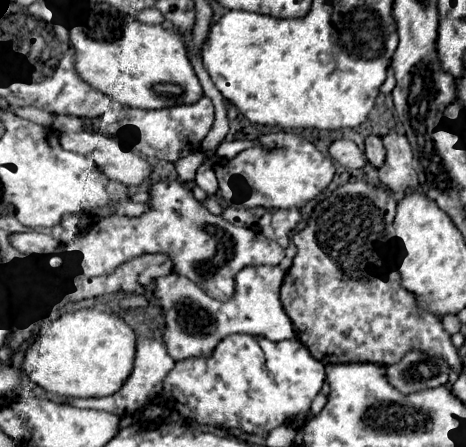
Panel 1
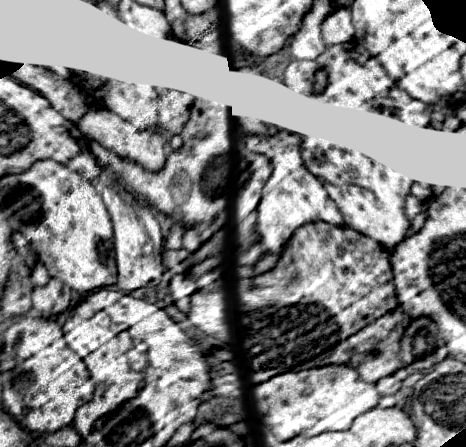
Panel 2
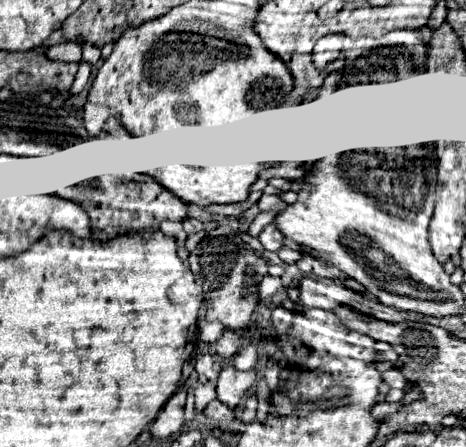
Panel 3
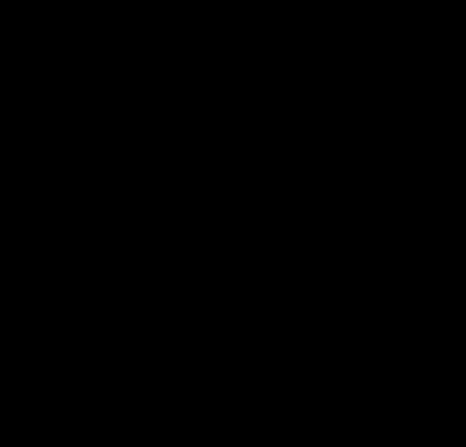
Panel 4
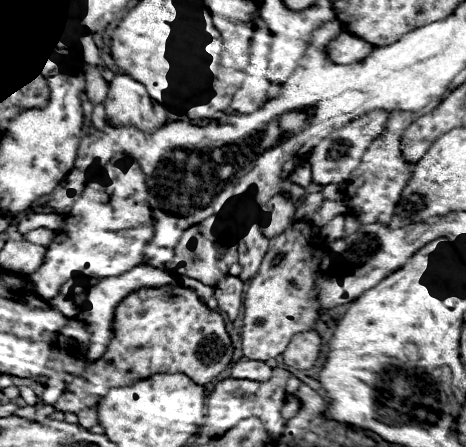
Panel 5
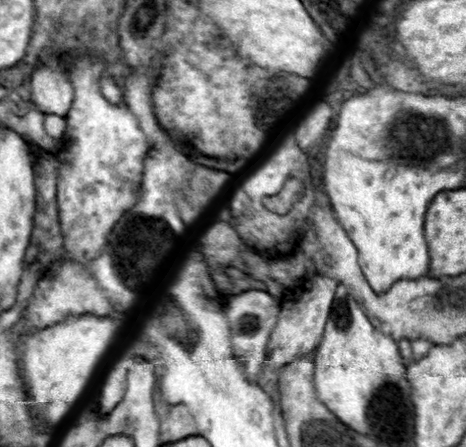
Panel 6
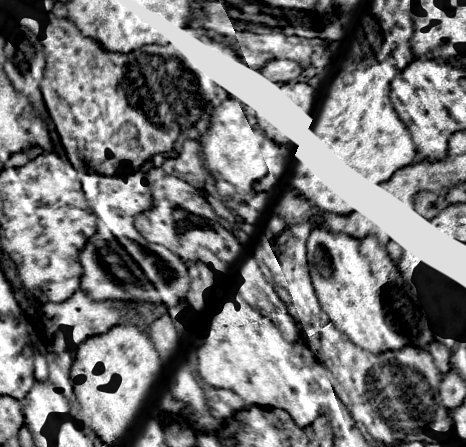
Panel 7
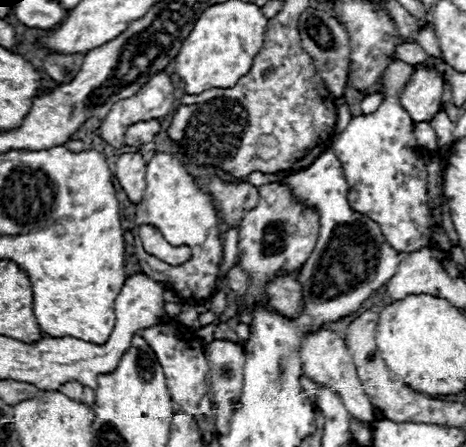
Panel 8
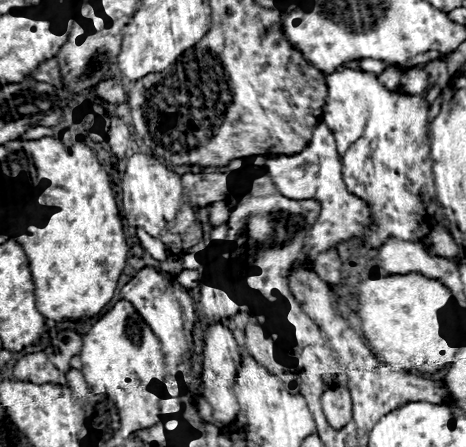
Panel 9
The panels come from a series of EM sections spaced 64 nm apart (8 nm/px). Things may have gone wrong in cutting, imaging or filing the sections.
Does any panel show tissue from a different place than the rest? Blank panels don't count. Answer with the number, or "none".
3

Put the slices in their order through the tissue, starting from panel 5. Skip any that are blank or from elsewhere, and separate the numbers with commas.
5, 6, 8, 7, 1, 9, 2

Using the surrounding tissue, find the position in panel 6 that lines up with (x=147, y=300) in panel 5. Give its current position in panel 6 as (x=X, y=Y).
(x=175, y=116)

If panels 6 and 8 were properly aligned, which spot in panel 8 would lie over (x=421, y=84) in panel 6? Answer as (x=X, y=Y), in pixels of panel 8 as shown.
(x=28, y=135)

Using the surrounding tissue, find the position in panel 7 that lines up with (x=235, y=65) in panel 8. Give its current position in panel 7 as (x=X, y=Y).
(x=114, y=40)

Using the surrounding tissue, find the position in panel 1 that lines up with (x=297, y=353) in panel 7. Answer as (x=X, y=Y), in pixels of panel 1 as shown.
(x=55, y=139)

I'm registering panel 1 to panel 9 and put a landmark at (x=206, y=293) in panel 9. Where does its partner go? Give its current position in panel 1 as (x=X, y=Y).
(x=170, y=179)

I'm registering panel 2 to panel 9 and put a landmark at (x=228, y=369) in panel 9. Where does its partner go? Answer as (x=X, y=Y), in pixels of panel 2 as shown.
(x=135, y=141)

